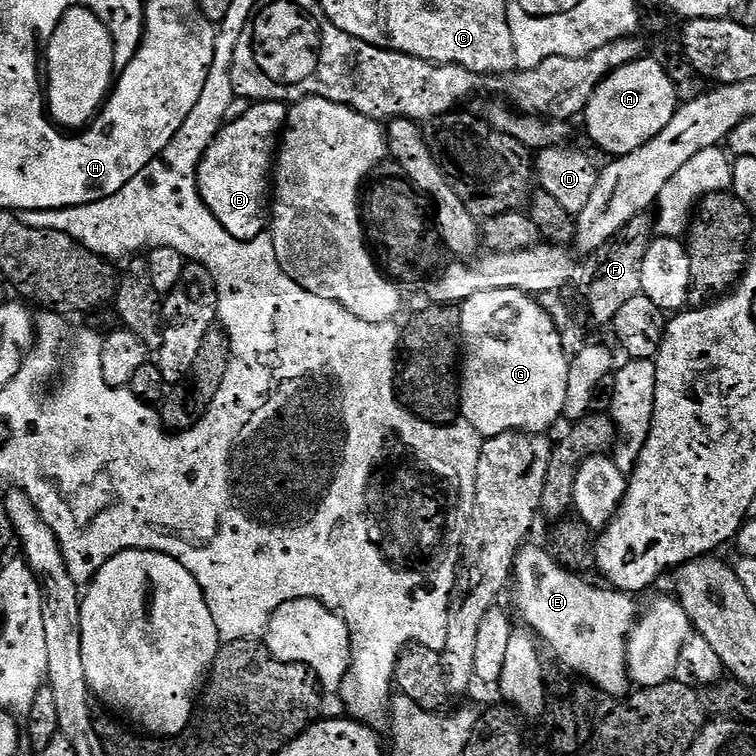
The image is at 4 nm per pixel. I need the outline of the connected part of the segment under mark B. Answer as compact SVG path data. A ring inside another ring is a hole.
M262 100L249 103L245 108L248 109L237 120L232 118L225 123L214 142L204 151L196 181L200 187L202 202L208 207L210 214L218 218L228 235L239 240L253 240L266 232L266 201L270 196L270 177L274 172L278 141L288 123L289 105L283 100Z

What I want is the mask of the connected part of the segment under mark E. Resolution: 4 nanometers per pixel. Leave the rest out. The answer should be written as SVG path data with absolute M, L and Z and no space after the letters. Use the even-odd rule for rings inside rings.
M532 543L521 548L514 569L516 606L529 624L525 625L552 647L570 671L581 672L597 693L623 697L630 688L626 637L638 619L633 597L611 586L595 588L580 574L560 565L544 546Z

